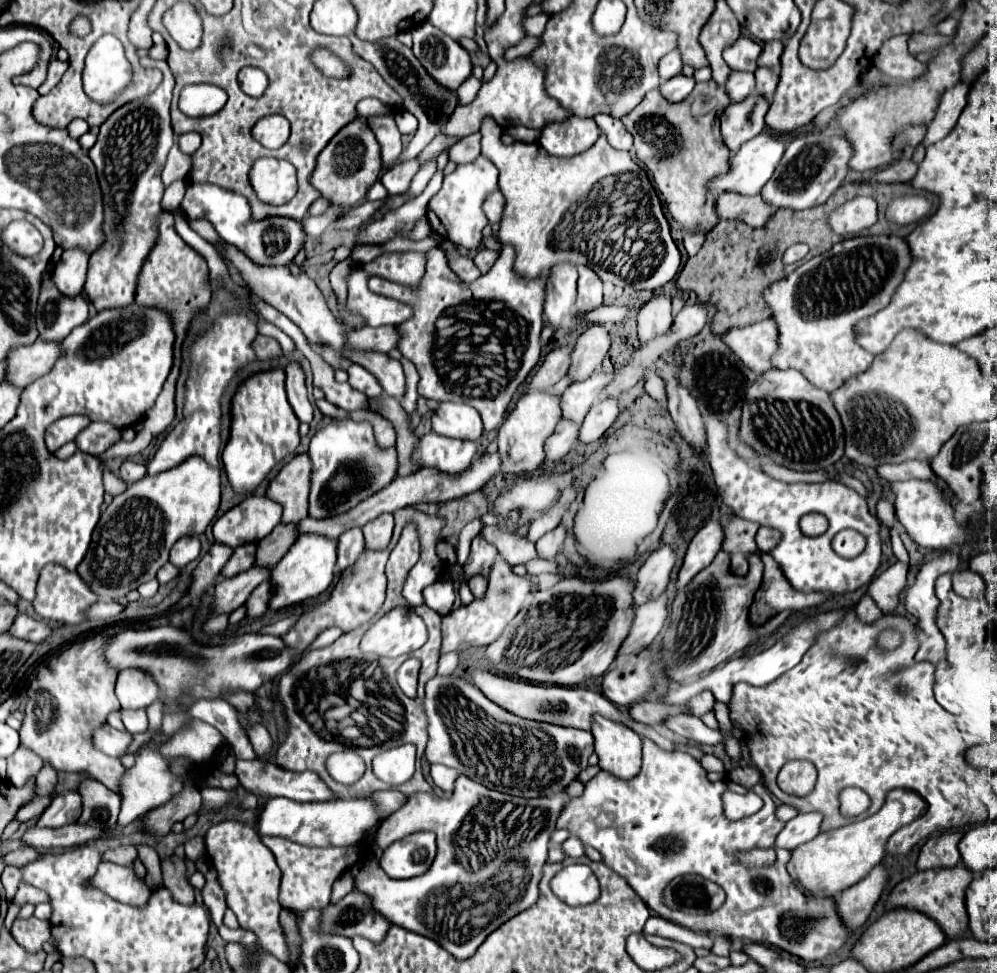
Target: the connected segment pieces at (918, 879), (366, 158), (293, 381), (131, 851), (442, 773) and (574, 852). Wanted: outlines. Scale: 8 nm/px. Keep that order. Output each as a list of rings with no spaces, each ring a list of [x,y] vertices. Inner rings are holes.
[[[958,864],[954,868],[936,868],[936,870],[916,872],[908,880],[896,884],[896,888],[890,892],[886,908],[890,910],[896,906],[908,906],[908,908],[920,910],[920,912],[936,918],[936,922],[940,922],[940,928],[944,930],[944,934],[948,934],[948,938],[956,938],[956,934],[960,934],[960,930],[968,928],[966,888],[970,886],[972,880],[974,880],[974,874],[962,864]]]
[[[356,118],[344,126],[320,152],[316,170],[312,174],[312,186],[320,190],[324,198],[330,198],[332,204],[342,204],[344,208],[350,208],[364,200],[368,188],[378,180],[382,172],[382,154],[380,144],[366,124],[364,118]]]
[[[300,364],[286,366],[286,392],[288,392],[288,402],[294,408],[298,420],[310,424],[312,422],[312,406],[306,396],[304,372],[302,372]]]
[[[118,846],[118,848],[110,848],[102,855],[102,860],[107,862],[116,862],[122,866],[132,866],[134,858],[138,856],[134,846]]]
[[[432,766],[430,768],[430,776],[432,782],[442,790],[442,792],[452,792],[454,790],[454,782],[458,778],[456,770],[450,770],[446,766]]]
[[[570,836],[564,844],[562,844],[566,856],[582,856],[584,854],[584,844],[576,838],[576,836]]]

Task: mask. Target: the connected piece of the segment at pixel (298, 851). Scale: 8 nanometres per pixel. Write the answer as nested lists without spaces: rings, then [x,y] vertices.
[[[262,836],[262,842],[272,850],[282,870],[280,904],[288,910],[326,907],[330,901],[330,890],[334,880],[360,860],[356,856],[350,856],[350,848],[310,848],[286,838],[272,838],[272,836]]]

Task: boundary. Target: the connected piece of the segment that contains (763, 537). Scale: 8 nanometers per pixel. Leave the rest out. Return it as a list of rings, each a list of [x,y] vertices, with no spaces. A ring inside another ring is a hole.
[[[759,528],[755,536],[755,541],[758,549],[763,553],[767,553],[772,549],[774,544],[780,542],[780,532],[778,530],[772,530],[772,528]]]

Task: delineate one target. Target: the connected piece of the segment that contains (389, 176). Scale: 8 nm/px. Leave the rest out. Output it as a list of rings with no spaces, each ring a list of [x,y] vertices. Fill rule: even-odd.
[[[414,158],[414,160],[408,160],[408,162],[396,164],[392,170],[384,172],[380,180],[382,180],[382,184],[384,184],[384,188],[388,190],[390,196],[402,194],[402,192],[408,190],[410,180],[412,180],[412,176],[418,172],[418,168],[420,168],[420,166],[418,166],[418,160]]]

